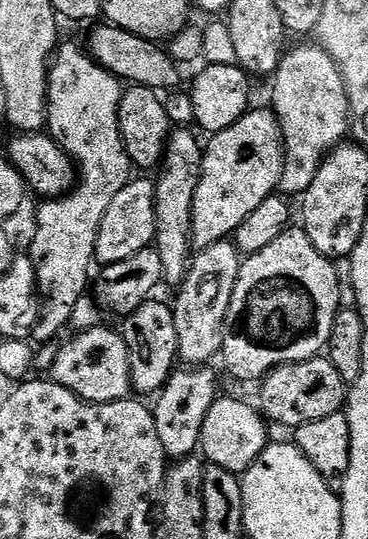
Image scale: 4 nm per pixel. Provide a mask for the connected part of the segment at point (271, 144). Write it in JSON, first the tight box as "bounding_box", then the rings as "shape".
{"bounding_box":[192,108,282,250],"shape":[[[251,108],[247,110],[246,115],[240,120],[236,120],[236,124],[232,124],[232,128],[224,128],[224,132],[213,135],[204,146],[202,156],[202,175],[200,176],[200,184],[196,188],[196,196],[192,204],[192,242],[198,250],[208,248],[217,242],[225,242],[233,235],[236,228],[240,228],[240,224],[244,224],[244,220],[248,220],[248,216],[252,216],[252,212],[256,212],[256,208],[260,208],[260,204],[264,204],[264,200],[268,200],[271,194],[278,190],[278,181],[282,175],[282,133],[278,131],[278,121],[274,118],[273,113],[269,109],[257,110]]]}

